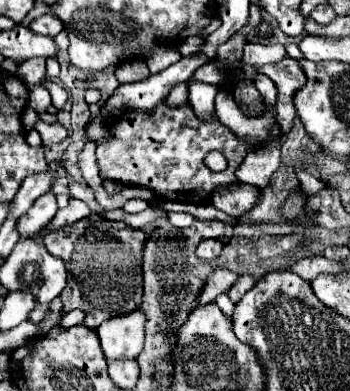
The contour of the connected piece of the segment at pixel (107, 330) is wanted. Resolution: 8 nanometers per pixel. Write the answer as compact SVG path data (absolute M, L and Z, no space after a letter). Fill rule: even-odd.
M133 310L107 318L97 328L105 358L137 358L145 340L145 312Z

